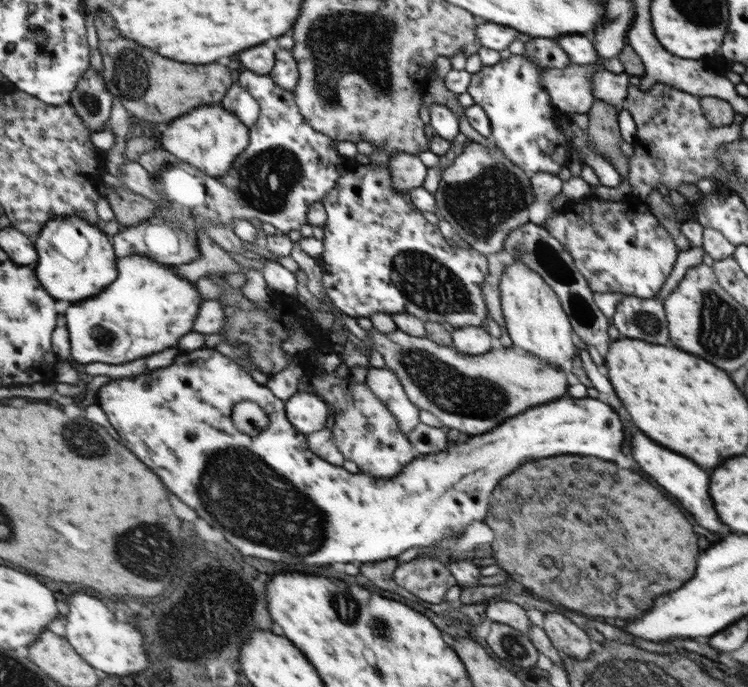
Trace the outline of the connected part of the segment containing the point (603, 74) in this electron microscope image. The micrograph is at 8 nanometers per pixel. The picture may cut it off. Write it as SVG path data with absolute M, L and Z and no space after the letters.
M605 69L596 71L591 77L591 95L593 98L620 108L627 98L628 75L612 74Z

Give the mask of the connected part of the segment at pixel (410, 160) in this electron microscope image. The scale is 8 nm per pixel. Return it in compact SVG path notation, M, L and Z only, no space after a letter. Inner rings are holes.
M397 151L388 161L393 189L407 191L422 186L427 167L421 163L417 155Z

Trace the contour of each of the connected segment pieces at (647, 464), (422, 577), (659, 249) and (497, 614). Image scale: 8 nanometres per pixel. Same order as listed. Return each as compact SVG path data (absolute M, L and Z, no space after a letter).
M641 432L631 434L629 438L629 446L633 452L633 460L641 466L641 470L651 476L665 492L669 492L673 498L677 498L681 502L681 506L685 506L685 510L707 530L717 530L717 526L721 526L721 522L717 520L713 508L711 508L711 500L707 496L707 474L695 466L691 460L665 450L661 446L657 446L653 440L649 440L647 436L643 436Z
M431 558L399 562L393 571L393 580L401 586L407 586L407 592L429 604L442 602L447 589L456 585L450 571Z
M585 198L567 212L552 212L544 223L544 229L567 248L592 293L621 292L640 299L654 298L676 263L677 248L659 221L649 212L623 208L623 202Z
M489 599L487 608L485 608L485 616L491 622L507 624L507 626L511 626L525 634L528 634L529 625L531 625L525 610L513 600Z

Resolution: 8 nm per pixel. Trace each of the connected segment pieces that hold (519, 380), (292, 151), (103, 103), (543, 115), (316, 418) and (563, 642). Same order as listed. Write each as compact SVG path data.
M373 327L365 332L368 338L372 339L373 350L381 354L385 366L397 377L409 402L418 410L431 412L443 426L458 430L462 436L483 434L503 422L505 418L515 416L517 412L545 404L549 402L549 398L555 400L565 394L563 372L559 372L553 366L549 368L549 364L543 364L543 360L539 360L531 352L525 352L517 347L496 345L485 354L469 355L459 352L452 346L435 344L425 336L411 336L397 328L389 334L383 334Z
M249 70L237 76L237 84L259 105L259 118L248 127L246 150L234 159L227 174L217 180L210 180L191 164L181 161L167 164L157 175L151 174L155 189L167 204L161 200L158 216L135 226L121 227L113 236L119 259L137 254L169 266L189 263L200 255L197 231L203 230L205 219L231 227L231 219L255 218L273 225L281 234L298 230L305 224L307 206L317 200L321 202L337 180L353 170L354 163L345 161L343 156L339 158L337 144L304 119L292 91L279 88L268 74Z
M89 69L75 87L71 103L92 130L101 131L108 124L114 94L107 88L104 75Z
M523 54L510 55L493 66L481 66L479 72L471 74L466 90L489 120L493 146L501 149L509 161L528 175L536 172L556 174L566 166L569 152L573 151L566 134L555 122L557 112L551 106L553 101L542 87L543 70Z
M296 392L287 398L287 417L299 432L311 434L323 429L327 417L327 405L313 393Z
M557 611L543 613L541 628L561 655L585 659L587 655L591 654L590 637Z

